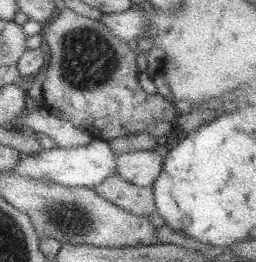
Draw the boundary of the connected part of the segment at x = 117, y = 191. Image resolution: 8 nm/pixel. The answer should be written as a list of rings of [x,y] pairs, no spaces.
[[[115,174],[92,189],[108,202],[137,216],[149,217],[156,211],[153,186],[135,186]]]

